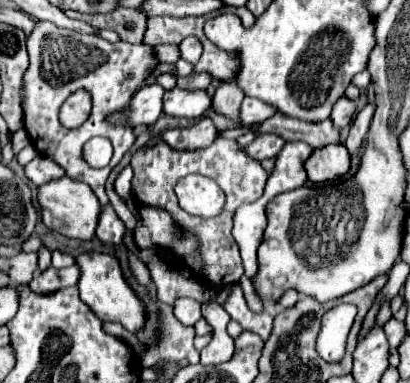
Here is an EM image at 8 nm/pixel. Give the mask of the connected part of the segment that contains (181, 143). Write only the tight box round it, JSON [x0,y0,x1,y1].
[162,116,216,150]

